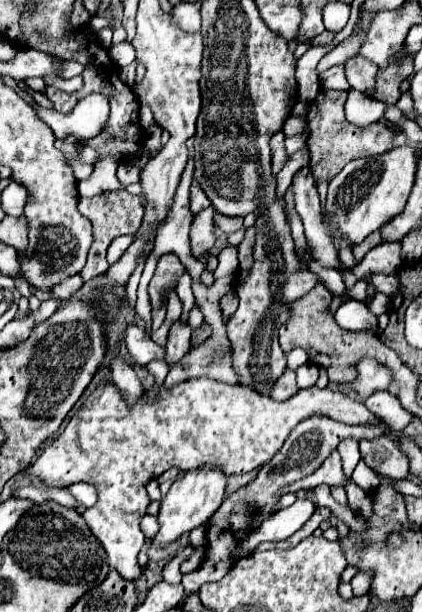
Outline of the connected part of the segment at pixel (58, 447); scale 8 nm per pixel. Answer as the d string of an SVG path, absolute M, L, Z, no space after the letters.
M201 377L201 379L189 379L183 383L177 383L173 387L161 385L157 399L147 399L147 395L141 395L137 399L137 403L129 407L123 393L117 389L115 383L101 383L83 401L81 409L67 423L65 431L45 445L39 459L27 471L37 475L45 485L55 487L55 489L63 489L63 487L69 487L69 485L81 483L81 481L97 487L97 495L99 495L97 503L83 513L83 519L91 527L93 535L105 547L111 569L121 573L125 579L133 581L141 575L141 567L137 563L137 553L145 543L145 535L139 529L139 521L145 515L145 509L149 505L149 495L147 495L145 485L151 479L157 479L161 473L165 473L171 467L177 467L183 471L193 471L193 469L211 465L211 467L221 469L225 475L239 475L239 473L255 471L261 465L269 463L273 459L273 455L279 451L281 443L291 433L291 429L313 413L329 415L347 425L369 427L369 423L383 423L361 401L351 399L345 393L341 393L337 389L329 389L329 387L325 387L325 389L307 387L307 389L299 389L287 401L273 401L265 395L261 397L261 393L257 393L251 387L227 385L227 383L219 383L219 381Z

